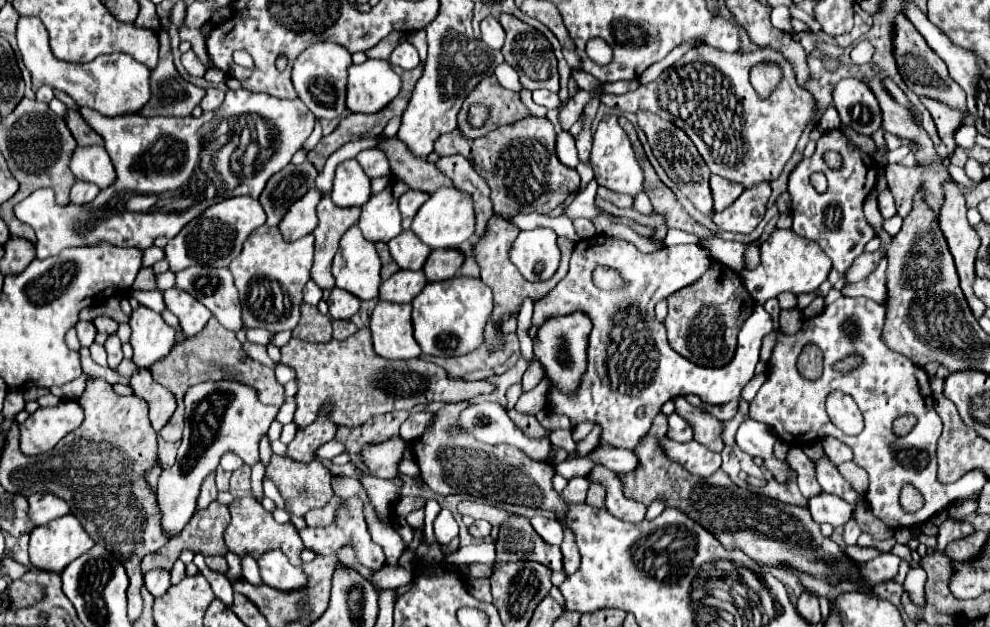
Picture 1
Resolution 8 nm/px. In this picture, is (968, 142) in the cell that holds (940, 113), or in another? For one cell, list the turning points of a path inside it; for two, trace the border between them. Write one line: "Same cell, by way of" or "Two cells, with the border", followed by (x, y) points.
Two cells, with the border (957, 147), (957, 144), (954, 142), (953, 139), (954, 132), (963, 123), (967, 121)

